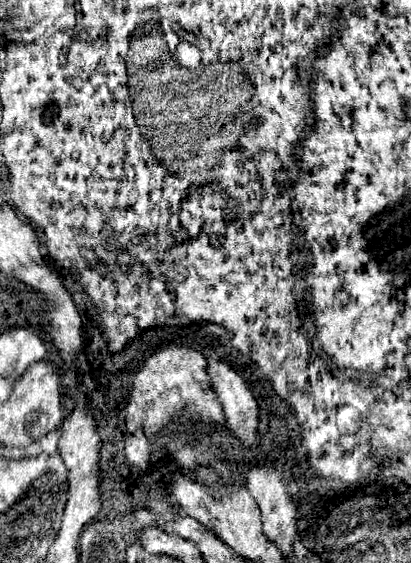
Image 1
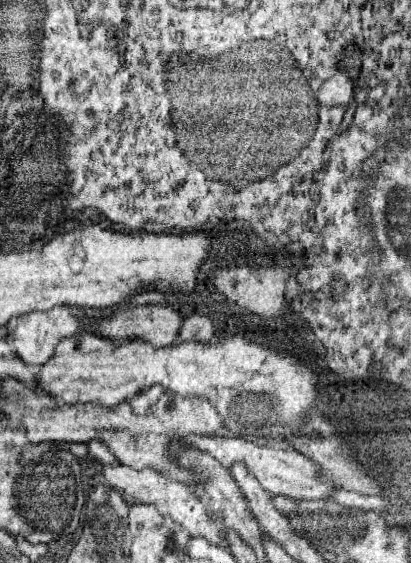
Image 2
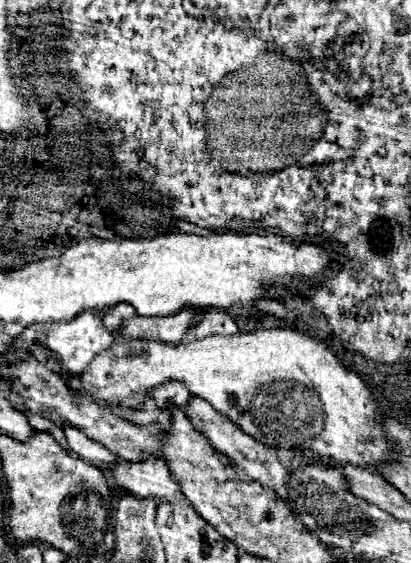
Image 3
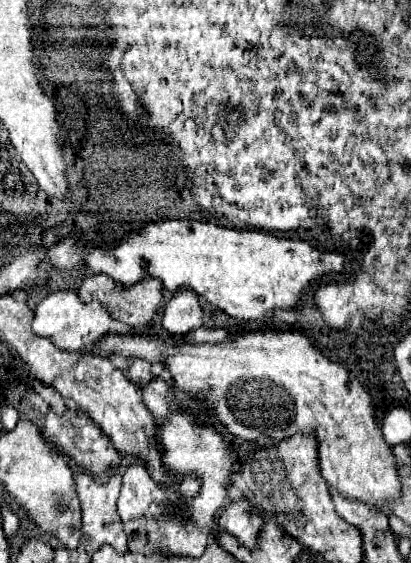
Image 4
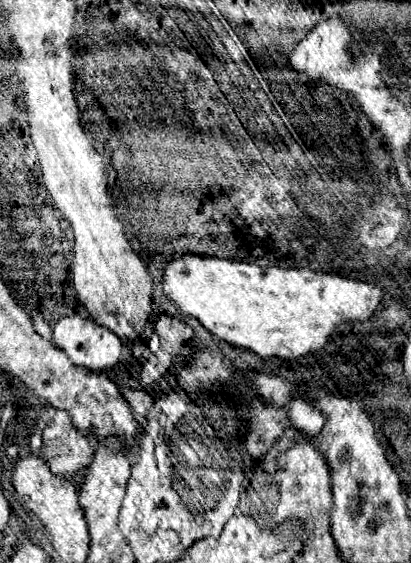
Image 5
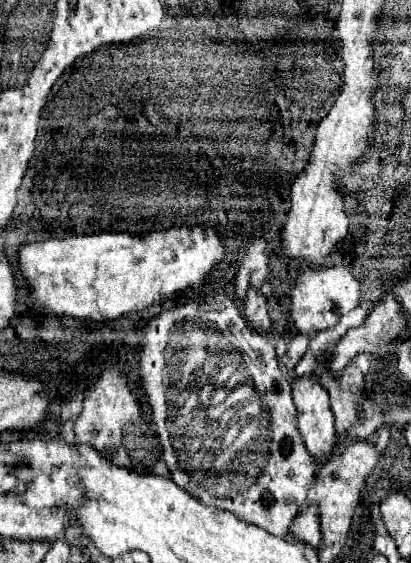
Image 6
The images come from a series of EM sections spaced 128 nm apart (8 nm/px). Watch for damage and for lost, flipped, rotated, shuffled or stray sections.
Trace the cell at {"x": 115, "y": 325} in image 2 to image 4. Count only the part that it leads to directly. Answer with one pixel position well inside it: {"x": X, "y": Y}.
{"x": 137, "y": 306}

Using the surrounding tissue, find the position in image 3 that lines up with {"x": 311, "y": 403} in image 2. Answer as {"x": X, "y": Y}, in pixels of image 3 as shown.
{"x": 339, "y": 407}

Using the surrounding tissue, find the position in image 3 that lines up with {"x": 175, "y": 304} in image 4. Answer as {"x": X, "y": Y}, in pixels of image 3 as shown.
{"x": 198, "y": 312}

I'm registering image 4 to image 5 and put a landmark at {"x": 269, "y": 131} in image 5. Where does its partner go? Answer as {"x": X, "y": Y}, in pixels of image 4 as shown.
{"x": 245, "y": 93}

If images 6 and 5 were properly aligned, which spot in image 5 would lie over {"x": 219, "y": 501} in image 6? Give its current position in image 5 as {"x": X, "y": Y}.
{"x": 197, "y": 530}

